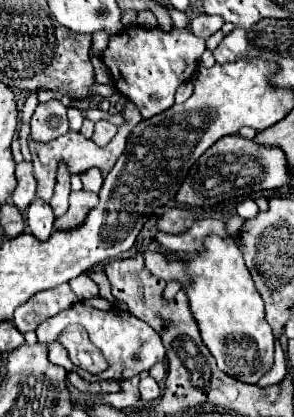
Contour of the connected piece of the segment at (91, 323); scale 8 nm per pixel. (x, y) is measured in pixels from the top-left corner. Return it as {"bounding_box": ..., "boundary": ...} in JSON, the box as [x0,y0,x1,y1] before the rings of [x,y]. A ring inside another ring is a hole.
{"bounding_box":[35,297,165,381],"boundary":[[[93,297],[93,299],[85,299],[85,301],[77,301],[73,303],[69,309],[49,317],[47,321],[43,321],[37,331],[35,331],[39,343],[49,347],[49,359],[55,365],[65,367],[67,371],[75,371],[79,373],[85,381],[103,381],[103,379],[115,379],[115,381],[123,381],[123,379],[131,379],[133,375],[139,375],[141,371],[149,371],[155,363],[161,363],[165,359],[165,347],[161,343],[159,333],[149,327],[145,321],[137,319],[135,315],[131,315],[129,311],[121,311],[117,309],[113,303],[109,303],[103,297]],[[67,325],[81,325],[87,333],[89,333],[89,341],[103,353],[103,357],[107,359],[109,367],[99,373],[99,375],[91,375],[79,367],[75,367],[69,359],[67,349],[59,343],[59,335],[65,331]]]}

